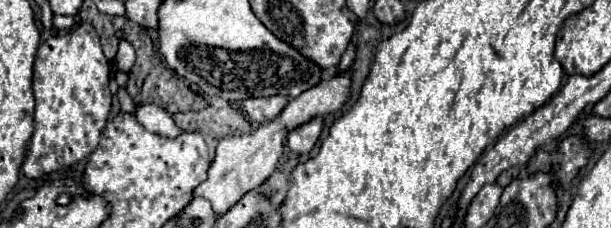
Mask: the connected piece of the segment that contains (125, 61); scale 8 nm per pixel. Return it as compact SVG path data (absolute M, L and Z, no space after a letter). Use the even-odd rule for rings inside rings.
M126 40L120 42L114 60L118 70L128 74L136 60L136 53L132 44Z

